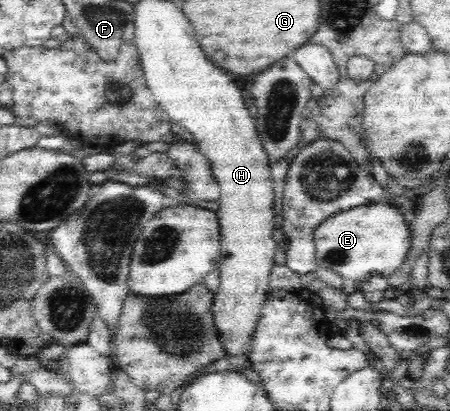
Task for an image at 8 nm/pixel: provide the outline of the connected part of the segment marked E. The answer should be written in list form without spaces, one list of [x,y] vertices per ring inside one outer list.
[[[369,203],[368,205],[356,206],[346,212],[334,214],[326,218],[313,232],[315,240],[318,267],[330,268],[336,271],[343,279],[367,281],[373,276],[390,277],[403,265],[407,264],[412,248],[412,231],[410,222],[392,204]]]

